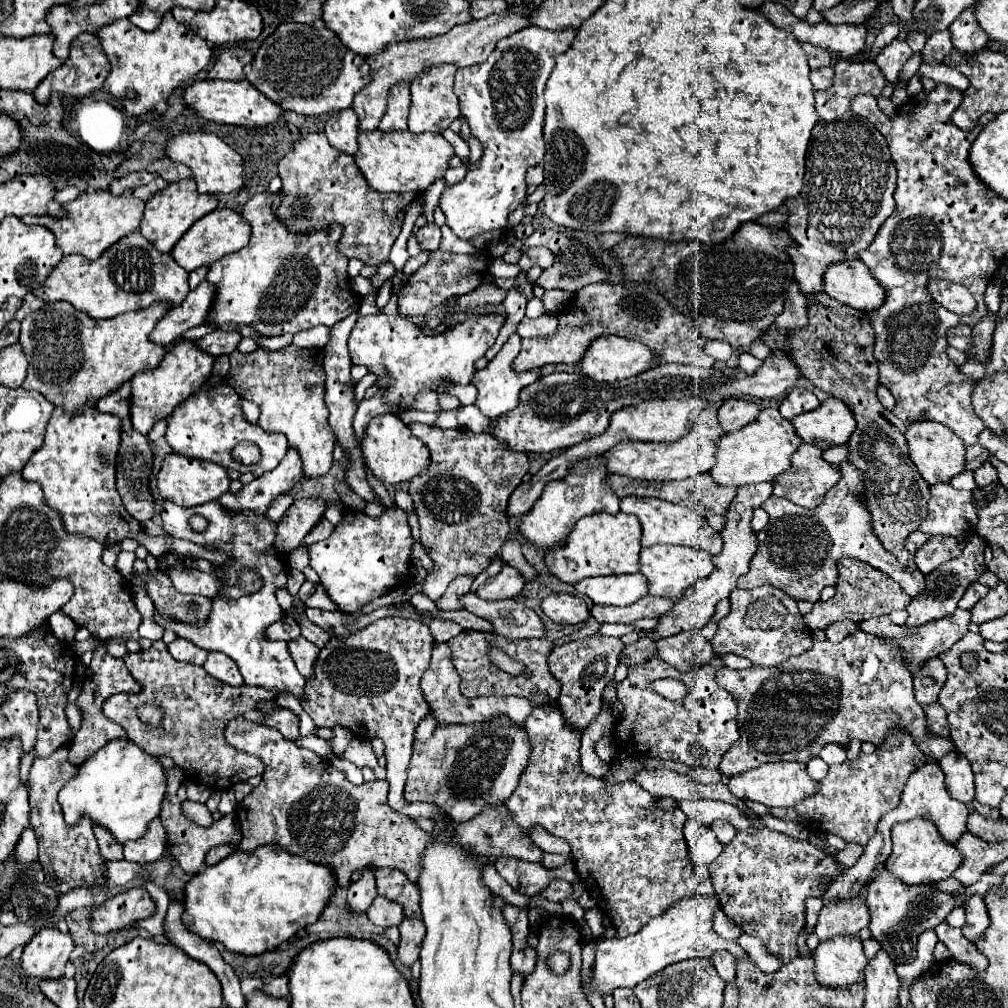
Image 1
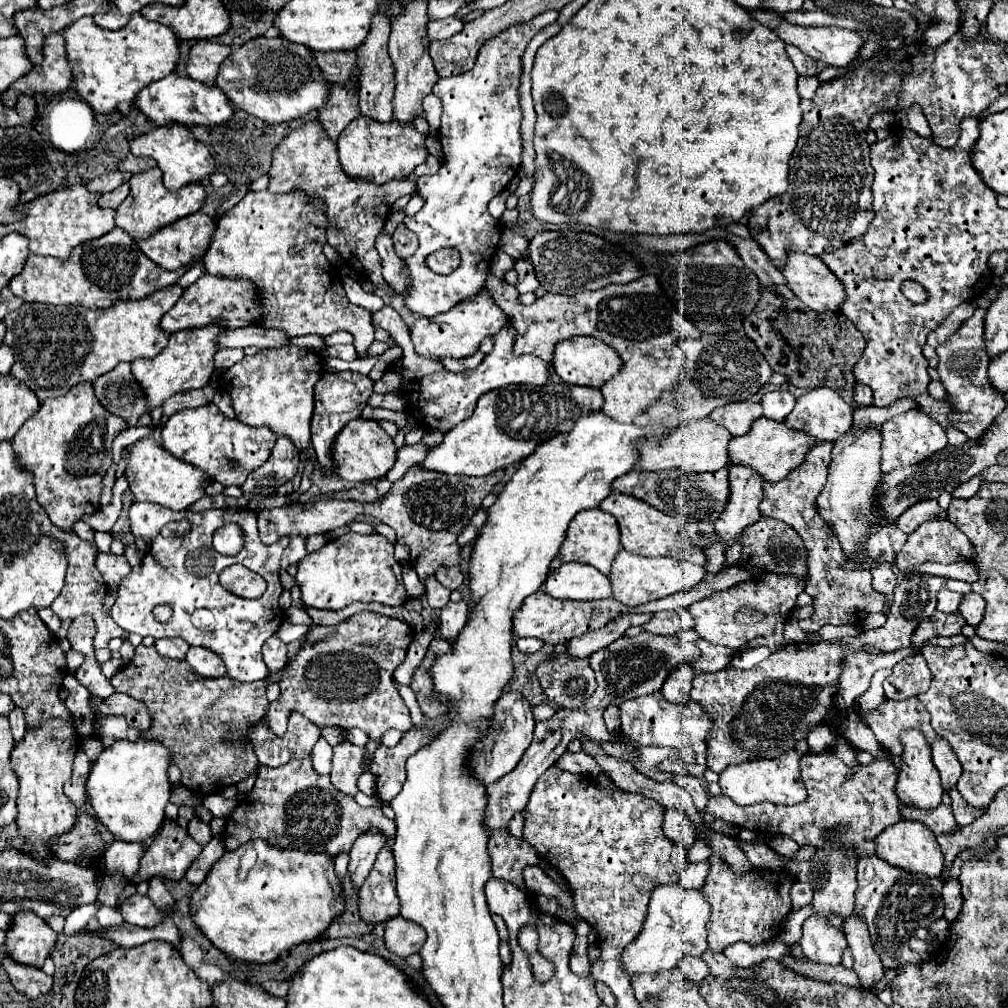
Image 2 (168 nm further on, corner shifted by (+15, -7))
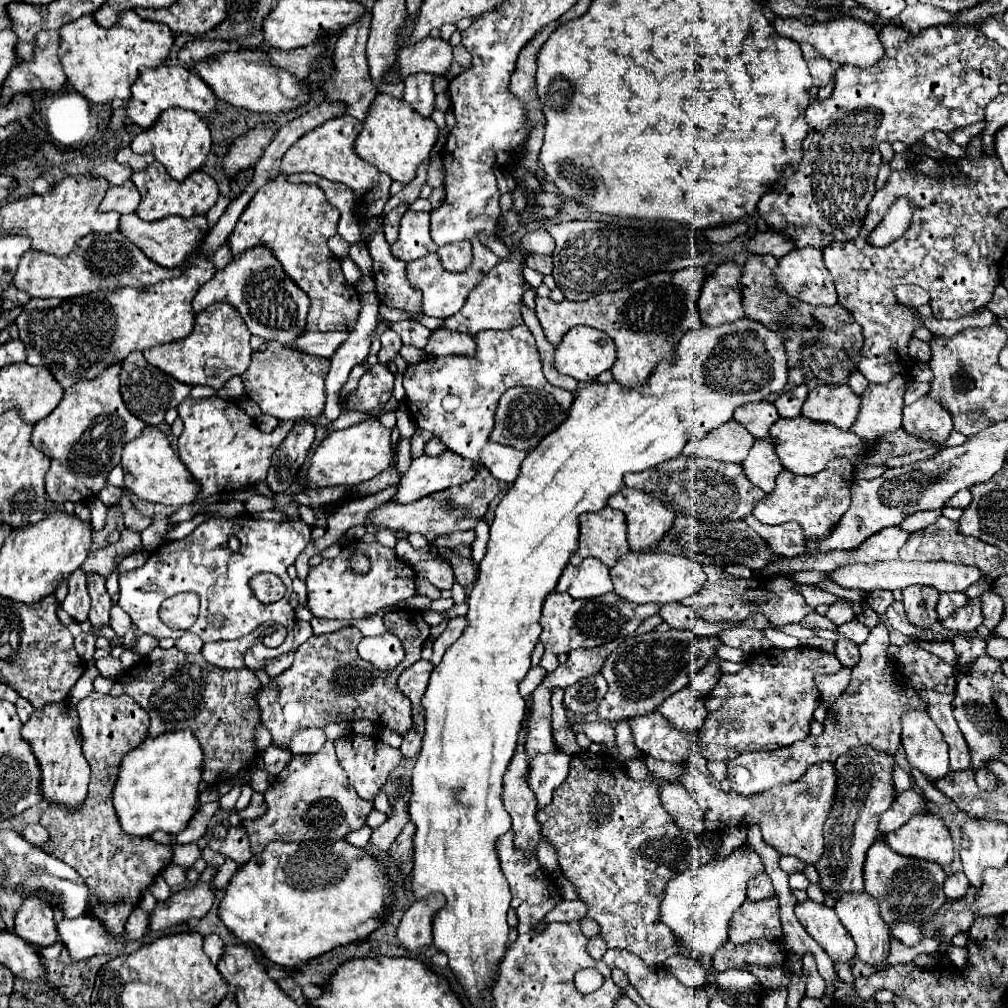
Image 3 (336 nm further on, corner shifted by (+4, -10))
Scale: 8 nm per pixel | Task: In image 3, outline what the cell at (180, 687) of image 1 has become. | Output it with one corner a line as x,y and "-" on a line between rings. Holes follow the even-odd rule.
156,647
150,655
142,657
136,667
124,671
116,679
110,695
118,697
120,689
122,689
122,693
130,695
142,709
148,711
148,715
150,715
148,737
162,735
168,731
178,731
178,729
190,729
194,733
194,737
198,739
198,743
204,751
202,781
208,787
218,787
220,783
226,783
232,777
236,777
242,769
250,769
256,763
258,751
256,751
254,731
256,731
256,727
262,725
260,709
258,709
258,701
256,701
256,695
260,693
260,681
246,667
236,669
236,671
218,671
218,667
212,667
210,663
206,663
202,655
186,655
186,653
178,651
176,647
170,647
166,651

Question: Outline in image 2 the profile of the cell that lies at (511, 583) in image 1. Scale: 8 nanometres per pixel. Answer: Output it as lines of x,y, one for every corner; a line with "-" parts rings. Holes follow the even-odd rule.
465,600
459,602
449,602
445,608
441,608
439,612
439,638
453,642
457,638
457,634
461,632
461,628
465,626
469,614
469,604

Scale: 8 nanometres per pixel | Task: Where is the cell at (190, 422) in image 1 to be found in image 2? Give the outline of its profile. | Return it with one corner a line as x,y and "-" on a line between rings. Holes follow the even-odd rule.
215,404
179,410
163,426
163,448
175,458
197,466
211,480
221,482
223,486
241,486
249,472
267,462
275,440
277,436
273,436
269,428
253,428
239,420
231,420
223,416

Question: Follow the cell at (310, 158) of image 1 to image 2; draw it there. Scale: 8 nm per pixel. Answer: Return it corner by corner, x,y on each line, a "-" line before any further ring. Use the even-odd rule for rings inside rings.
305,122
301,128
291,130
281,142
279,146
273,150
273,164
269,170
271,176
271,184
269,184
269,192
275,194
283,194
283,192
291,192
291,190
303,190
309,196
315,198
323,198
327,204
327,218
329,218
329,228
327,228
327,242
341,254
343,260
347,260
351,266
357,266
361,270
355,270
367,278
373,280
373,284
377,284
377,288
385,288
387,282
381,276
381,258
375,250
375,238
381,232
389,210
393,206
393,202
405,194
413,194
417,190
417,182
415,180
391,180
389,184
369,184
369,180
353,180
351,176
345,174
345,170
339,164
339,156
337,156
337,146
333,140
329,140
327,132
315,122

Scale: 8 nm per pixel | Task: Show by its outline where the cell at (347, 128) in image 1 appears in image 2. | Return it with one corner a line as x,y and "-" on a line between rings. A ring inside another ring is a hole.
331,84
331,94
325,106
319,108
319,122
327,130
329,138
337,140
341,130
357,118
359,112
359,98
355,88
345,88
343,84

